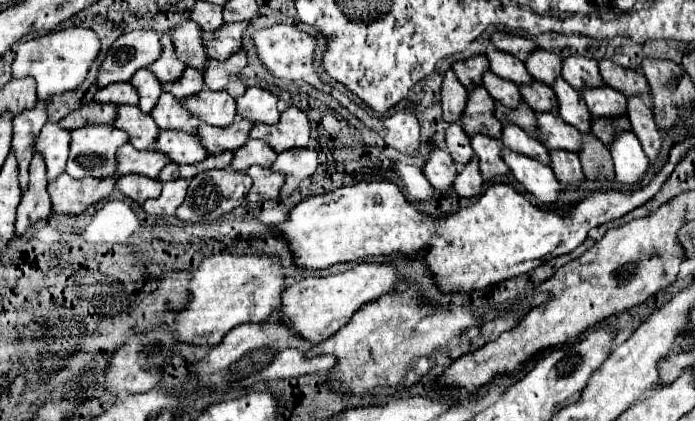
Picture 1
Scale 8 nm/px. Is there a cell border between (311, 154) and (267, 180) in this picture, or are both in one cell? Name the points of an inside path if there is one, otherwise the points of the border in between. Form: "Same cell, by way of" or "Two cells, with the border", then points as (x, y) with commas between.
Two cells, with the border (271, 168), (273, 171), (280, 172), (280, 174), (284, 174), (285, 180), (283, 188), (280, 190), (280, 198)

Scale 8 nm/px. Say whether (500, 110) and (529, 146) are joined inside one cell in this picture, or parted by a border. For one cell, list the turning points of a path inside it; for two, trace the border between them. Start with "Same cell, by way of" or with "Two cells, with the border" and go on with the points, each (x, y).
Two cells, with the border (504, 124), (514, 123), (517, 127), (523, 128), (527, 135), (530, 135), (537, 141), (541, 141)

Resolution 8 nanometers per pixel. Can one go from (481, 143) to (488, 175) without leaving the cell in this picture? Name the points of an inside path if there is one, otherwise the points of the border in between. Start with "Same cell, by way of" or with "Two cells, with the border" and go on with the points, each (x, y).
Same cell, by way of (483, 153), (491, 157), (493, 168)

